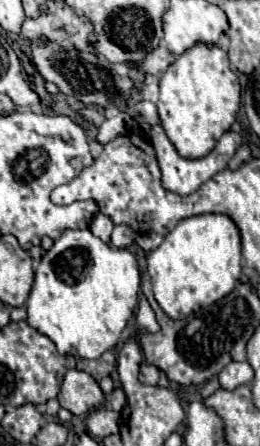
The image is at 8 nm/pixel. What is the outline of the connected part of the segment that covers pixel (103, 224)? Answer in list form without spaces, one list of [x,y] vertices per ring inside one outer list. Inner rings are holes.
[[[96,213],[96,215],[94,215],[94,221],[90,223],[90,231],[92,231],[96,237],[100,237],[104,243],[110,243],[110,233],[112,233],[112,229],[114,229],[114,225],[112,225],[112,221],[110,221],[108,217],[104,217],[102,213]]]

